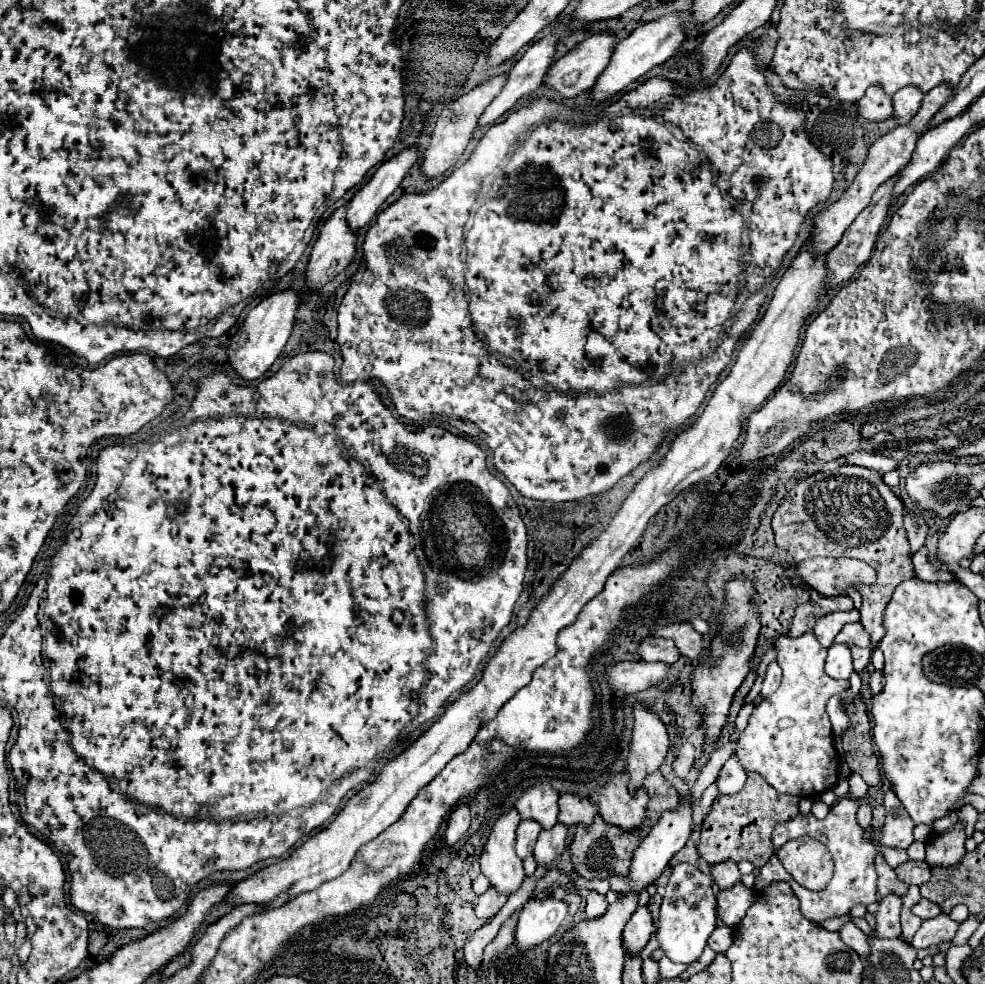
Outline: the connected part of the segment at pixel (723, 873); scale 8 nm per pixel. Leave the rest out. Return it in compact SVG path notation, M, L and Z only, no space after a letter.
M732 860L712 866L712 878L720 890L728 890L728 888L736 886L738 882L742 882L742 874L740 874L736 862L732 862Z

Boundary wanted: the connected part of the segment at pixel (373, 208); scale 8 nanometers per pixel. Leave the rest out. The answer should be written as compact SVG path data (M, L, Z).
M408 146L400 154L386 160L350 200L346 216L350 228L358 230L366 226L372 220L372 216L380 210L380 206L386 202L386 198L400 186L400 182L416 162L418 162L418 146Z

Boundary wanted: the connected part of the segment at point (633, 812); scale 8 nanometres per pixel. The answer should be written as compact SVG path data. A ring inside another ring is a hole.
M628 774L614 776L602 790L594 794L598 812L606 824L614 824L622 830L636 830L646 820L648 794L644 788L632 796L628 792Z

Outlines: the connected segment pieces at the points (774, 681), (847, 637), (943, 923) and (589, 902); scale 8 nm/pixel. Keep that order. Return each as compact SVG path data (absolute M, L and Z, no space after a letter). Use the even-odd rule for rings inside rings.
M776 662L770 664L770 668L766 670L766 678L764 678L764 684L762 684L762 696L768 698L772 692L778 690L778 686L782 684L782 670L778 668Z
M860 622L856 624L844 624L844 628L838 632L832 644L846 644L846 646L860 646L860 648L870 648L870 636L864 630Z
M940 914L936 918L922 922L920 930L914 934L910 944L914 946L914 950L938 946L942 942L950 942L954 938L954 934L958 932L958 928L960 928L960 924L956 924L948 914Z
M588 892L586 896L586 910L584 910L584 918L586 920L594 920L594 918L600 918L604 916L608 910L608 902L602 894L598 892Z

